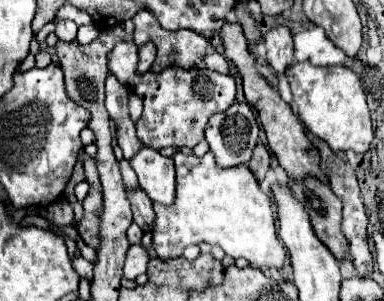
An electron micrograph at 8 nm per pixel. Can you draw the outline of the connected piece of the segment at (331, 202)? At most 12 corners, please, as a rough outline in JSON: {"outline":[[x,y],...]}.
{"outline":[[315,178],[291,182],[317,238],[343,260],[339,198]]}

